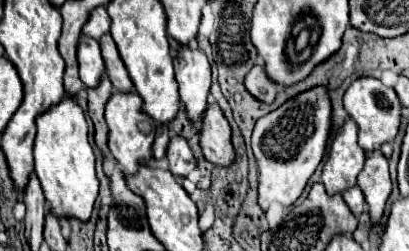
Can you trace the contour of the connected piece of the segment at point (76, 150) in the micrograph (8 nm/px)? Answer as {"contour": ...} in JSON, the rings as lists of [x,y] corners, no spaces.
{"contour":[[[65,97],[49,111],[37,117],[37,137],[33,147],[35,173],[41,183],[47,209],[57,219],[91,219],[93,203],[99,193],[99,179],[95,175],[95,155],[87,139],[87,123],[81,107],[73,97]]]}

